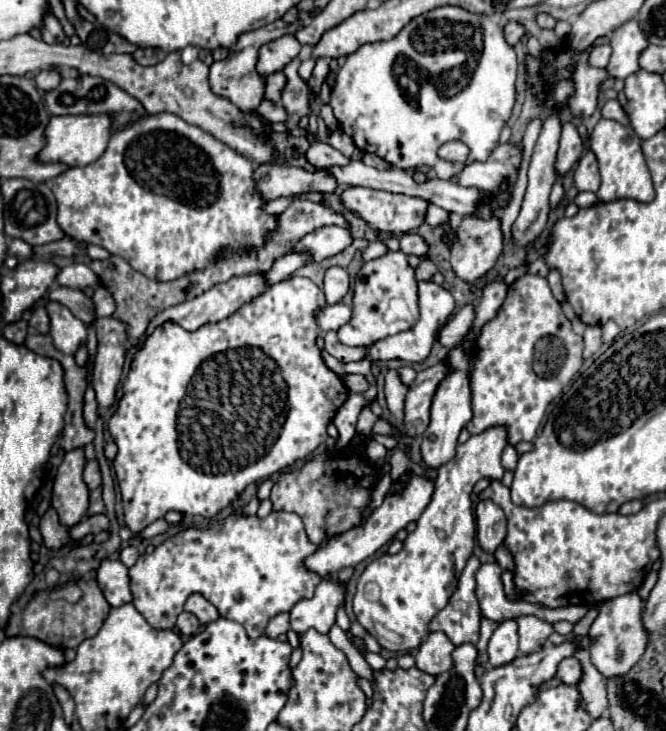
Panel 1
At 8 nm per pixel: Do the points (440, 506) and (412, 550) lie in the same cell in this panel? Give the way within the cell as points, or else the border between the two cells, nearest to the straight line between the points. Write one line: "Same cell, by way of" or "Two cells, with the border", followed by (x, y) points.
Same cell, by way of (425, 522)

